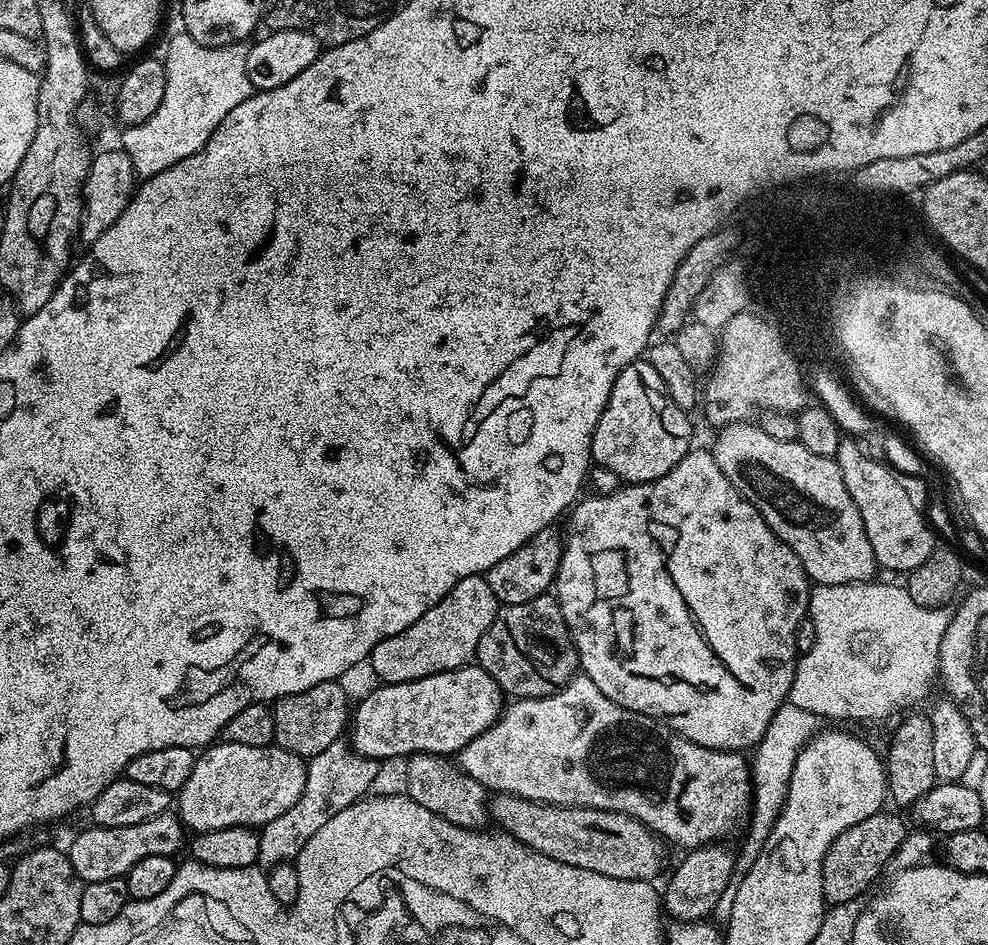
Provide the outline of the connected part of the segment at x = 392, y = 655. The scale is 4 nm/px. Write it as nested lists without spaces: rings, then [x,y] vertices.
[[[483,575],[462,578],[437,604],[430,606],[418,622],[406,626],[402,634],[394,634],[374,646],[370,665],[377,681],[397,684],[463,668],[475,657],[478,642],[482,642],[482,634],[486,634],[490,622],[494,622],[497,607],[494,590],[490,590]]]

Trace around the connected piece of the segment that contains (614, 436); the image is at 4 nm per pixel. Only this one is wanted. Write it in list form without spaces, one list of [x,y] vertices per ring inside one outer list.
[[[638,359],[626,366],[622,374],[618,374],[614,390],[610,390],[610,398],[592,435],[592,459],[602,466],[610,466],[610,470],[614,470],[614,474],[618,474],[624,484],[654,482],[654,478],[662,478],[667,472],[674,470],[674,466],[678,466],[678,462],[682,462],[684,455],[693,447],[692,424],[688,421],[688,416],[685,409],[679,408],[672,401],[654,366],[650,366],[647,359]]]

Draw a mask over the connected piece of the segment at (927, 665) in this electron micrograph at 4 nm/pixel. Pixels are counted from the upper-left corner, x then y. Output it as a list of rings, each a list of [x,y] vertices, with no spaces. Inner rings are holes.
[[[865,582],[862,584],[818,584],[811,589],[808,597],[808,616],[814,624],[817,635],[814,646],[810,651],[801,655],[796,661],[796,673],[794,682],[788,691],[788,700],[794,706],[802,706],[802,710],[810,710],[816,717],[828,720],[884,720],[887,716],[899,717],[907,713],[919,700],[928,696],[932,683],[937,683],[938,669],[940,666],[940,651],[942,650],[942,638],[946,634],[946,628],[950,626],[952,617],[947,607],[927,608],[918,606],[910,598],[907,587],[896,584],[876,584],[877,582]]]

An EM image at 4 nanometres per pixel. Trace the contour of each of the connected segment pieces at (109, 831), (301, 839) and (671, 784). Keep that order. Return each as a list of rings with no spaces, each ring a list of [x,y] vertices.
[[[171,811],[158,814],[146,822],[138,822],[138,826],[118,826],[117,828],[98,828],[88,826],[85,832],[80,832],[72,840],[72,845],[66,848],[70,858],[70,866],[74,866],[74,874],[83,880],[85,884],[90,882],[106,882],[106,878],[127,877],[129,870],[134,866],[134,862],[142,862],[142,858],[154,858],[155,856],[175,857],[176,851],[186,844],[186,829],[180,823],[179,815]]]
[[[343,739],[326,746],[326,750],[311,757],[307,765],[308,773],[302,798],[298,798],[298,802],[294,802],[294,806],[290,806],[286,814],[274,818],[274,822],[259,829],[261,865],[273,866],[295,861],[302,846],[306,846],[306,842],[310,842],[310,838],[314,838],[314,834],[318,834],[318,830],[322,830],[322,826],[326,826],[326,822],[334,818],[334,814],[346,810],[346,806],[354,802],[363,800],[373,791],[372,783],[379,778],[382,768],[381,761],[367,760],[365,756],[359,756],[353,752],[351,743]]]
[[[583,674],[577,675],[565,688],[549,696],[529,700],[513,699],[500,713],[499,720],[494,721],[485,732],[478,734],[478,738],[474,738],[458,753],[458,767],[466,774],[470,774],[474,782],[478,782],[492,794],[505,792],[518,798],[536,800],[539,804],[557,804],[559,808],[597,808],[607,812],[625,812],[626,815],[633,816],[635,820],[642,821],[669,845],[681,844],[684,850],[723,841],[725,839],[723,836],[730,835],[740,823],[740,827],[745,823],[753,801],[752,773],[744,752],[723,752],[706,746],[698,746],[684,736],[679,736],[662,720],[631,712],[610,702],[610,698],[606,698],[606,694],[602,694],[602,690],[598,690],[598,686],[594,686],[594,682],[590,682],[590,678]]]

